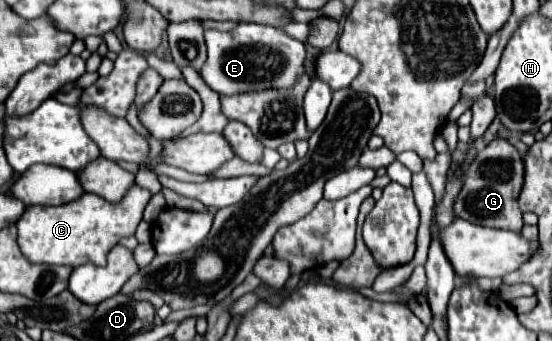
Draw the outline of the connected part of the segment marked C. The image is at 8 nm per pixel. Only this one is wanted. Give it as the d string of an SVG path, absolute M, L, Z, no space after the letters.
M137 184L127 192L127 196L119 202L119 204L111 204L95 194L83 194L79 200L73 200L69 204L63 206L27 206L27 210L23 212L23 218L17 220L17 244L21 254L35 264L61 264L61 266L81 266L87 262L105 264L105 256L107 252L125 236L133 236L137 224L143 218L143 210L149 202L151 194L145 188L139 188Z

